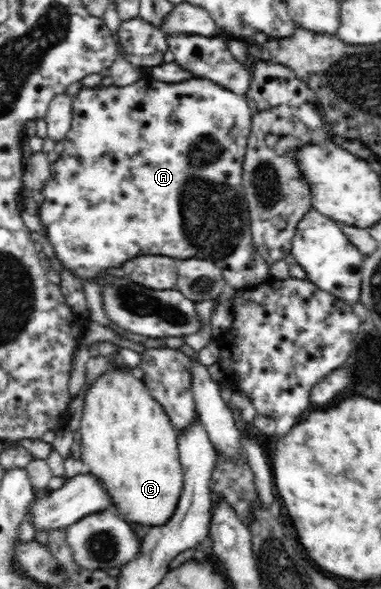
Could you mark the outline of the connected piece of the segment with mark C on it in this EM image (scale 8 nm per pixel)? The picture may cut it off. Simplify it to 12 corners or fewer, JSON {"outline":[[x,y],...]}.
{"outline":[[145,380],[84,393],[79,457],[132,525],[184,484],[178,432]]}

